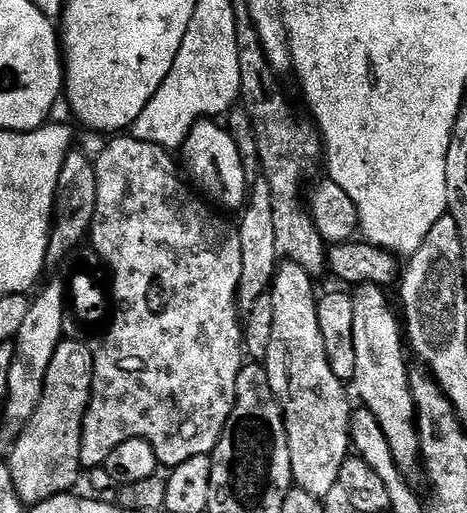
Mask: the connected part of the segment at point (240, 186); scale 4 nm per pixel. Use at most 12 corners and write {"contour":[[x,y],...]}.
{"contour":[[200,120],[183,168],[222,209],[244,209],[247,177],[228,127]]}

